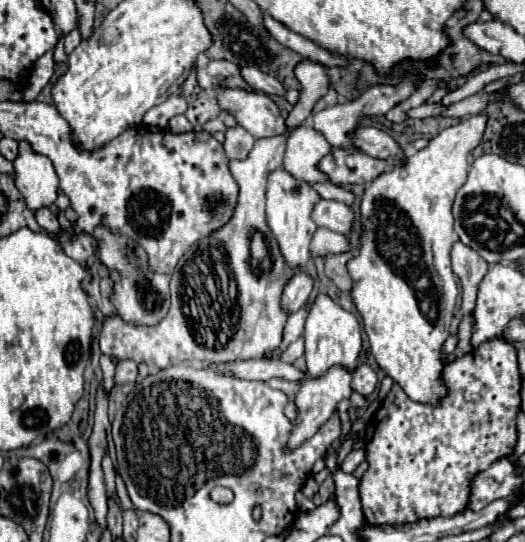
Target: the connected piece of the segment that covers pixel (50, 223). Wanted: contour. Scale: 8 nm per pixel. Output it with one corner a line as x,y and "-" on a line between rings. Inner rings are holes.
46,207
38,209
38,211
36,211
36,221
38,221
38,225
40,225
42,229
46,229
52,237
58,237
60,225
58,225
56,215
54,215
50,209
46,209

